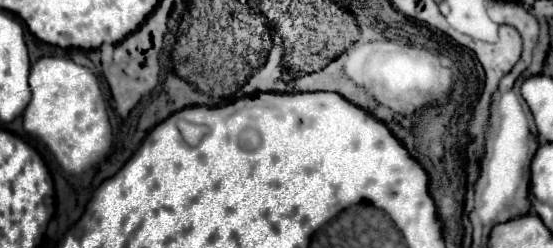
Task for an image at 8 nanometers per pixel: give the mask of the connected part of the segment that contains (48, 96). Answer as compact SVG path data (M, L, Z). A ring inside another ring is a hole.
M67 56L39 58L29 72L31 100L23 110L23 130L37 136L69 174L83 174L109 150L113 132L95 74Z

